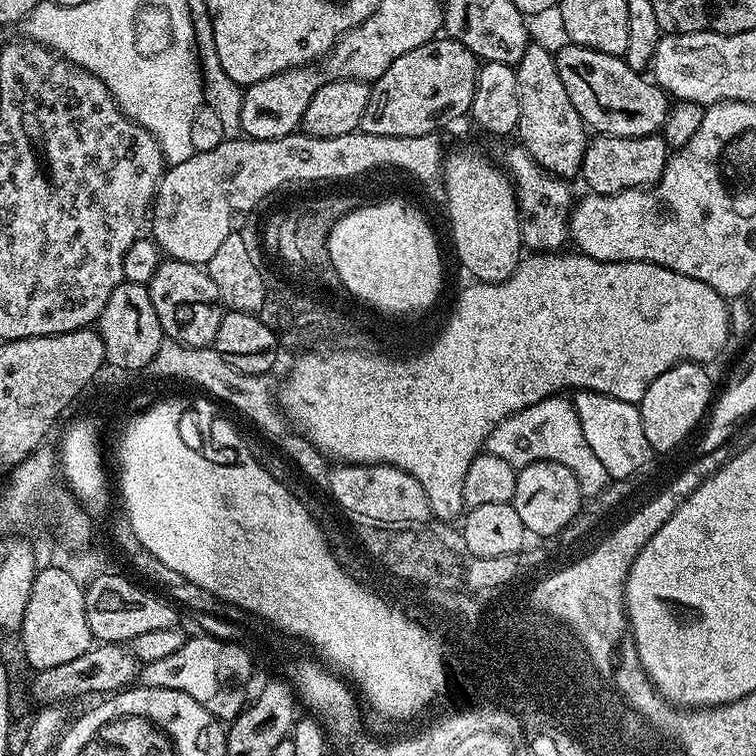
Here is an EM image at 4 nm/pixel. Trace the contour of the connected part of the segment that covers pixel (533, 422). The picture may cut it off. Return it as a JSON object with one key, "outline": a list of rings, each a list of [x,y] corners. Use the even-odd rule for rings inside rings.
{"outline":[[[560,394],[547,396],[542,402],[526,406],[526,410],[507,416],[488,435],[486,451],[510,462],[510,466],[518,470],[539,460],[562,462],[562,466],[574,470],[580,483],[581,497],[598,495],[610,481],[606,466],[602,466],[599,458],[594,458],[594,450],[590,450],[590,445],[582,434],[582,422],[578,422],[572,401],[568,398],[563,400],[564,398]]]}

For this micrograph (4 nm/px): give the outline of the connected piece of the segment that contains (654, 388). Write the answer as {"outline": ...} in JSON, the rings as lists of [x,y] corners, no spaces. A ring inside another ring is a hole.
{"outline":[[[685,362],[676,364],[666,374],[658,374],[639,402],[642,414],[642,431],[650,441],[653,453],[668,452],[676,448],[692,431],[701,427],[706,413],[714,400],[712,380],[703,363]],[[701,419],[701,422],[700,422]]]}

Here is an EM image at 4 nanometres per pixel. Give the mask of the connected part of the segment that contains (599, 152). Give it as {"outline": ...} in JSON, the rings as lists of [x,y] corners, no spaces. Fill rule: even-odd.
{"outline":[[[593,135],[587,141],[579,175],[589,193],[597,196],[618,194],[627,188],[651,186],[664,173],[670,149],[663,135],[639,136],[639,138],[618,138],[617,136]]]}

